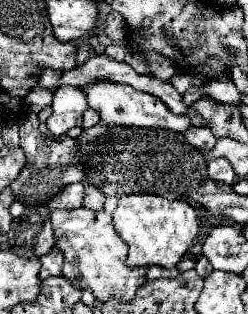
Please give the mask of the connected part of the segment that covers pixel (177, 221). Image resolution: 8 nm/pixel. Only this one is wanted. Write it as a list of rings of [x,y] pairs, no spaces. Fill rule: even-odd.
[[[127,194],[119,198],[113,210],[113,226],[117,234],[127,242],[129,266],[161,266],[173,268],[179,264],[183,254],[193,246],[199,234],[197,212],[183,200],[167,200],[153,194]]]

